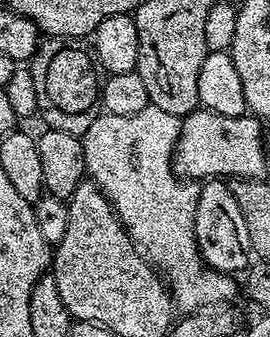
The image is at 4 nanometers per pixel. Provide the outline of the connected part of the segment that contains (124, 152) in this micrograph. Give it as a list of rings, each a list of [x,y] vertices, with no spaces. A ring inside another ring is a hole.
[[[148,106],[141,112],[135,113],[133,116],[115,116],[108,113],[100,113],[95,120],[87,127],[87,132],[82,132],[83,152],[85,153],[85,165],[87,166],[86,174],[89,176],[90,182],[94,183],[104,197],[111,203],[111,207],[115,210],[115,215],[123,222],[123,227],[127,230],[127,236],[130,237],[132,243],[139,248],[144,259],[151,264],[152,267],[158,269],[165,276],[165,282],[171,292],[171,301],[176,308],[179,307],[183,313],[203,313],[208,309],[219,309],[227,303],[235,294],[240,294],[241,287],[234,283],[230,274],[216,271],[214,267],[207,266],[203,261],[203,256],[199,254],[199,246],[195,240],[195,214],[197,213],[197,201],[199,200],[200,184],[195,181],[184,181],[172,171],[172,152],[176,149],[176,143],[179,139],[180,116],[173,113],[165,113],[165,109],[157,109]]]

